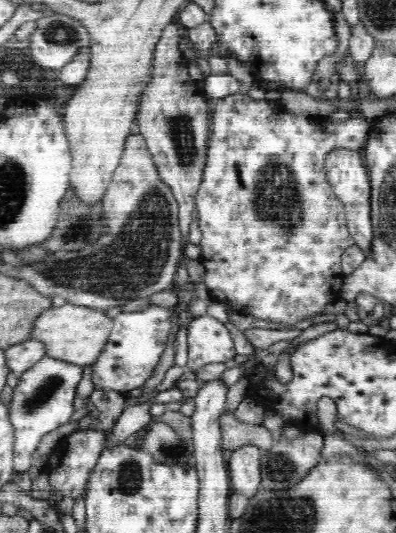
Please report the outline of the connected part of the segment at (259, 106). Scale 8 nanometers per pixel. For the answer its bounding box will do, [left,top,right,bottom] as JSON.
[195,92,371,324]

